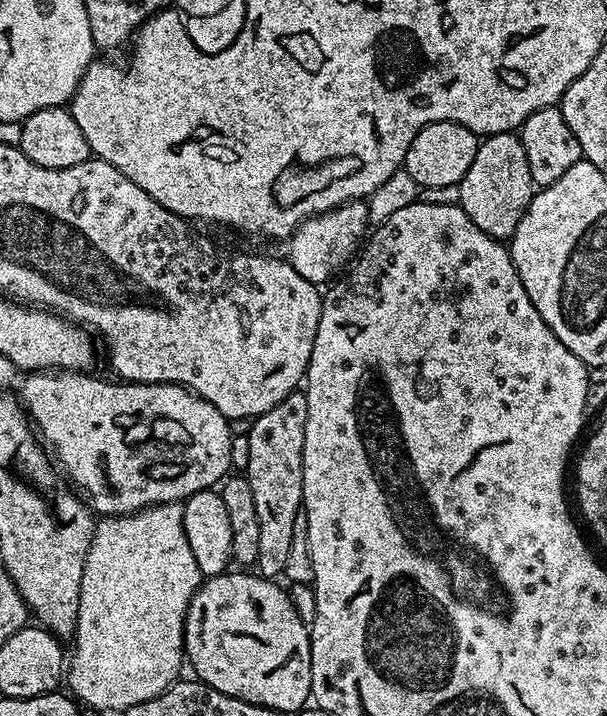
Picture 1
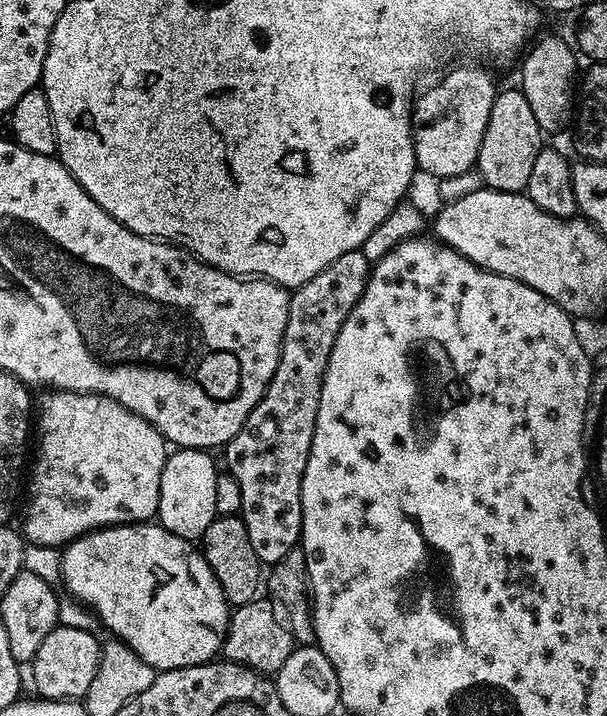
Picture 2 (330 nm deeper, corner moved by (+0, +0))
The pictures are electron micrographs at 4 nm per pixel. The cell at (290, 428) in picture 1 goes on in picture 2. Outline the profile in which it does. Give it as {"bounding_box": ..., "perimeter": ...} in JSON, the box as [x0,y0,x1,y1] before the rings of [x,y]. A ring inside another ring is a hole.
{"bounding_box":[226,251,370,565],"perimeter":[[[363,251],[347,252],[339,256],[330,266],[326,266],[326,270],[310,278],[310,282],[306,282],[291,293],[289,317],[286,318],[284,341],[281,342],[280,361],[274,370],[272,381],[269,382],[264,396],[249,413],[245,424],[226,445],[227,471],[238,482],[240,491],[239,515],[246,526],[246,534],[250,534],[250,546],[254,546],[254,554],[258,554],[261,565],[276,564],[300,543],[302,526],[300,487],[312,445],[324,371],[340,327],[344,325],[345,318],[364,292],[369,275],[370,262],[365,258]]]}

